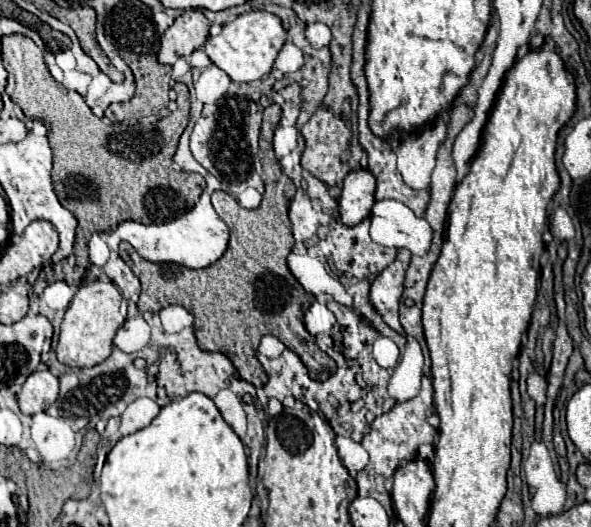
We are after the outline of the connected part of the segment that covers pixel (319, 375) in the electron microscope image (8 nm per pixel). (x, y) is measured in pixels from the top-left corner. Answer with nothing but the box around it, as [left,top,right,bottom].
[120,105,336,387]

